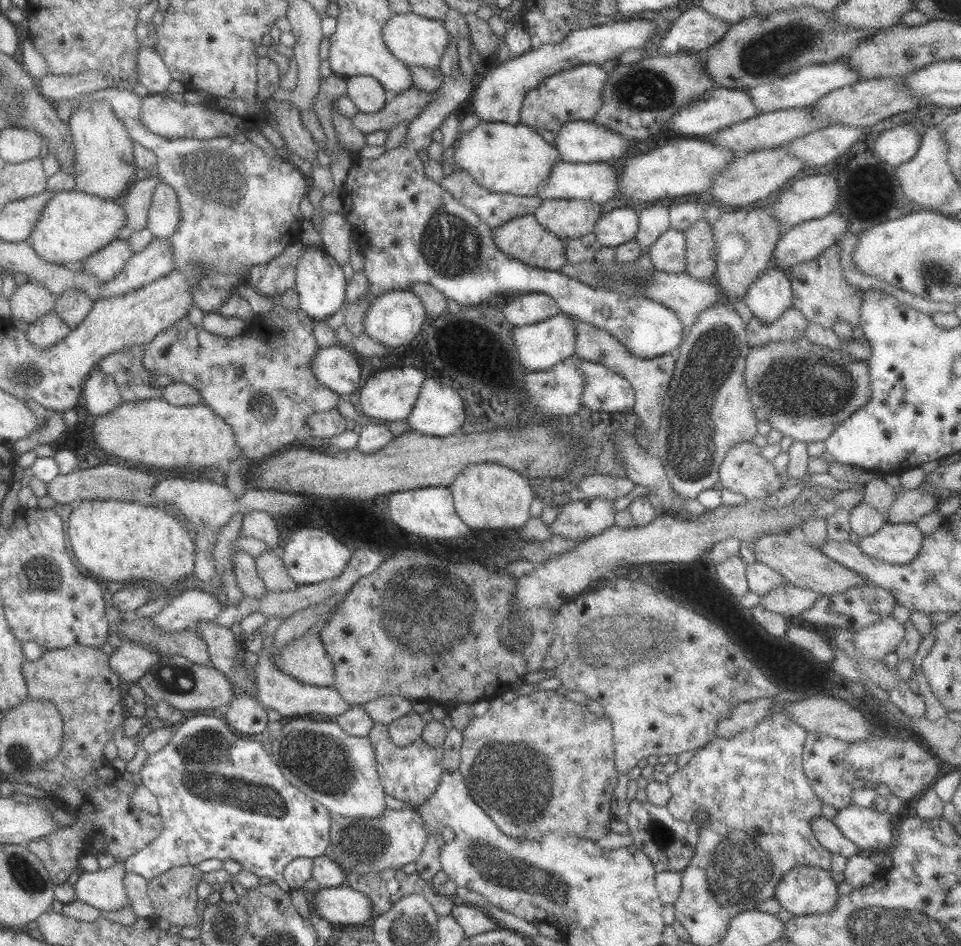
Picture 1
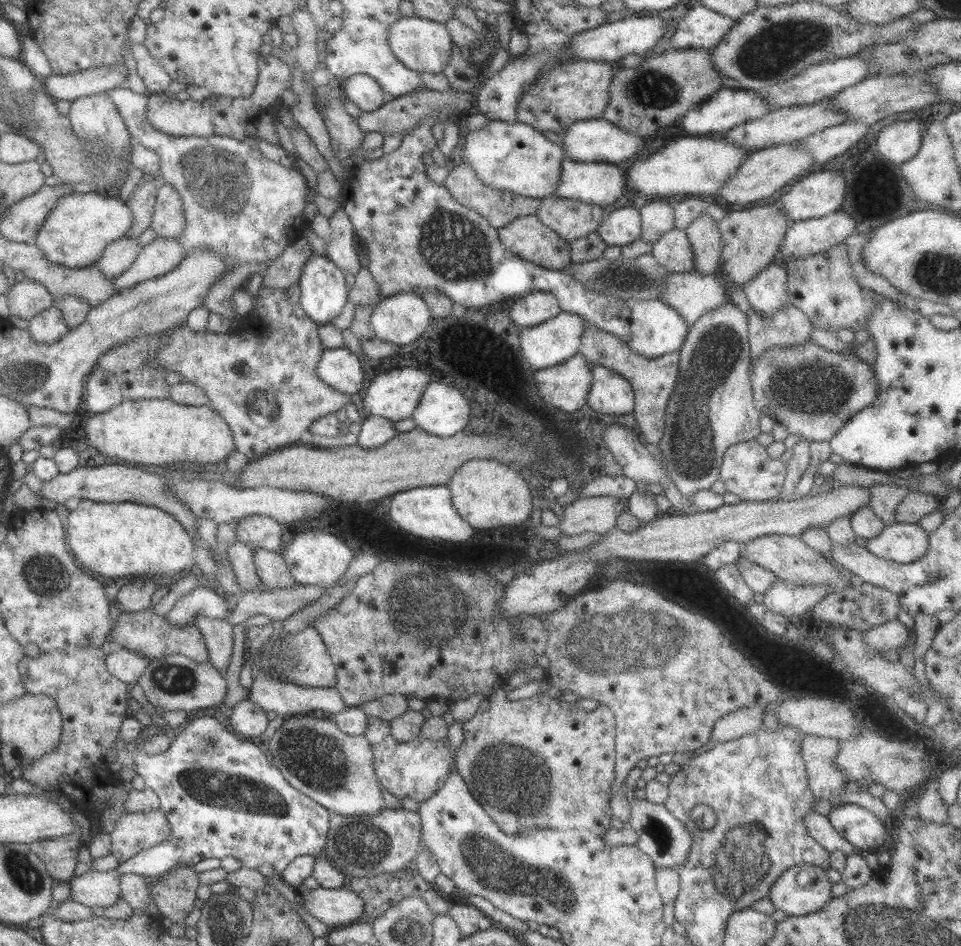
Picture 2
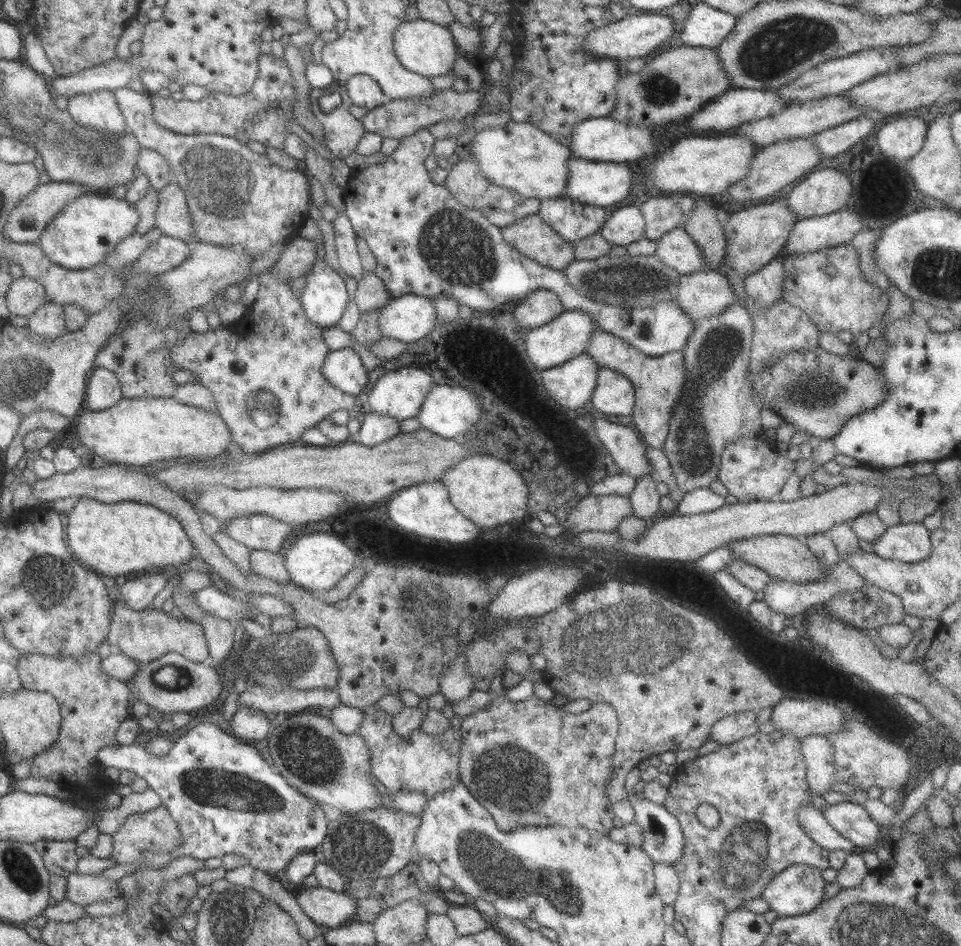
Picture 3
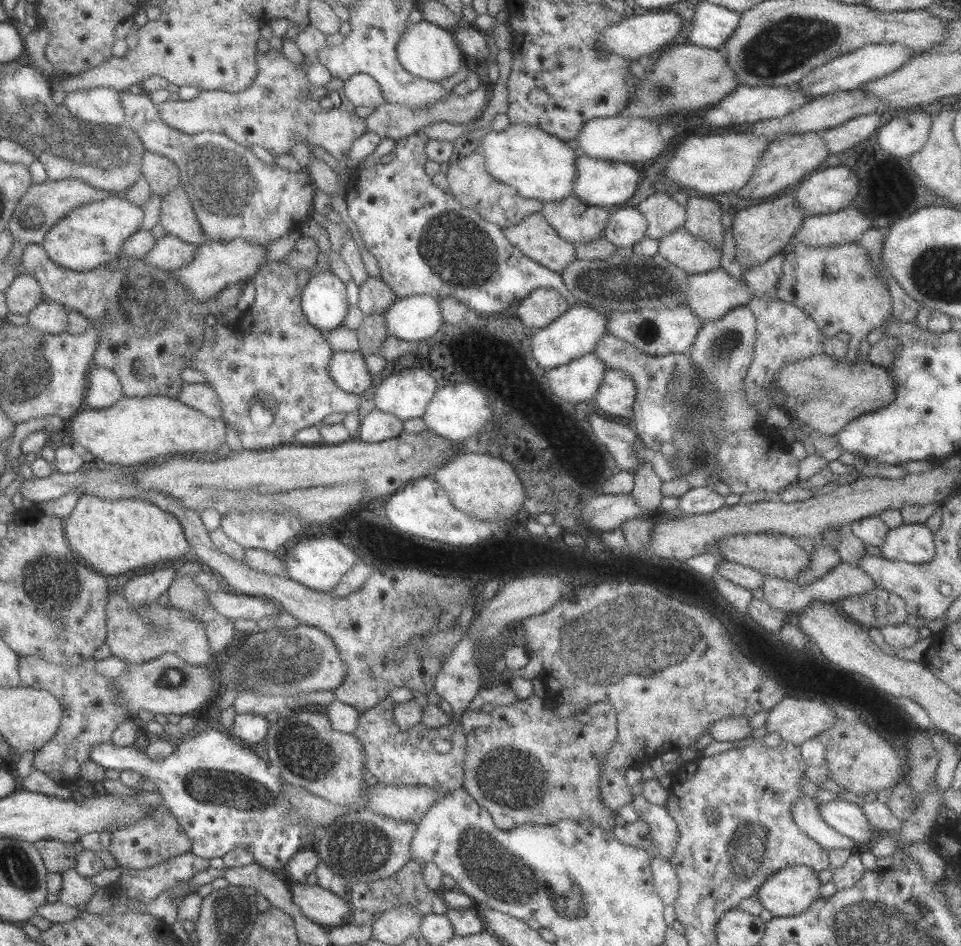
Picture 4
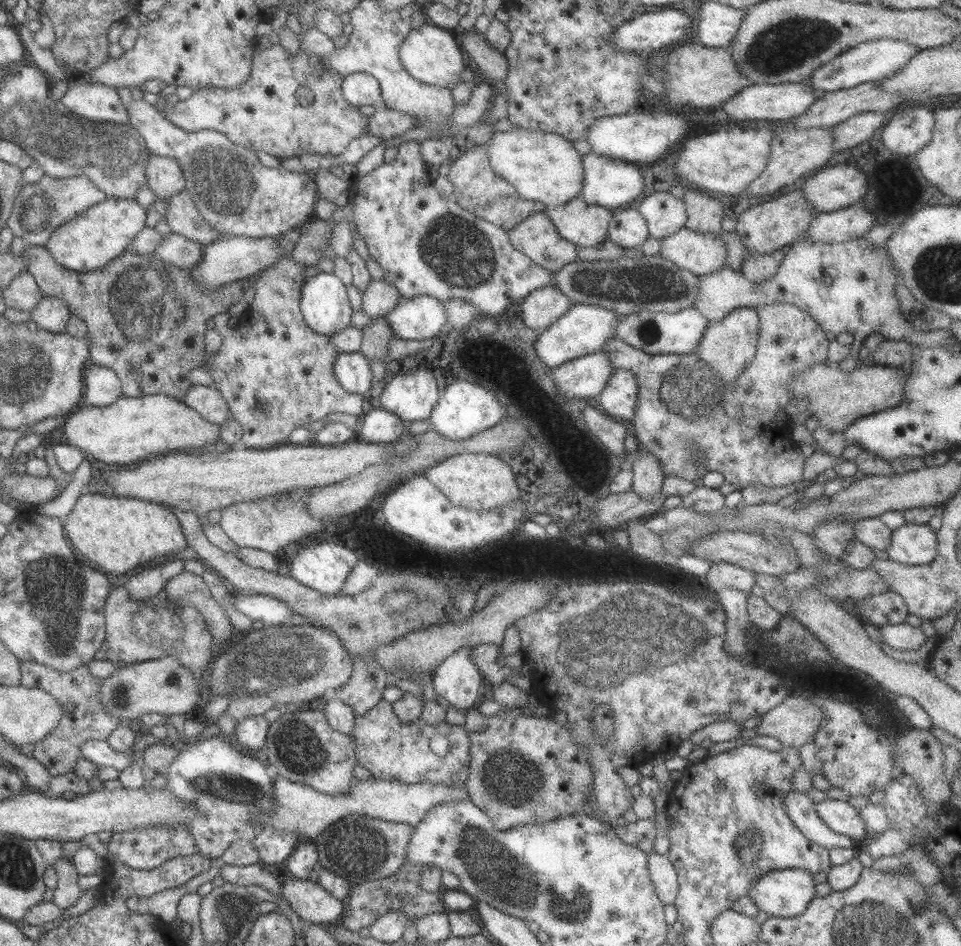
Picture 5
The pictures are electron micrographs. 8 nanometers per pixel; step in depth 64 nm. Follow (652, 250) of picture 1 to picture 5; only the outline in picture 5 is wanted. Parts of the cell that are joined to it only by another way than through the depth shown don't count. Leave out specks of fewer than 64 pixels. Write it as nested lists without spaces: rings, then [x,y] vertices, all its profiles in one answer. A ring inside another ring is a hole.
[[[685,227],[660,240],[658,255],[697,277],[725,267],[726,261],[720,236]]]

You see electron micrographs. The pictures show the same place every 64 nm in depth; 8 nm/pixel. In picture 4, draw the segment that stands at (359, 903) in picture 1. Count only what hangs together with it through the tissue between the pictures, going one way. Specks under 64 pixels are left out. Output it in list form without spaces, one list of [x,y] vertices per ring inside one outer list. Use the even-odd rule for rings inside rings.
[[[293,882],[287,890],[301,914],[326,929],[344,924],[351,912],[347,896],[337,896],[315,884]]]

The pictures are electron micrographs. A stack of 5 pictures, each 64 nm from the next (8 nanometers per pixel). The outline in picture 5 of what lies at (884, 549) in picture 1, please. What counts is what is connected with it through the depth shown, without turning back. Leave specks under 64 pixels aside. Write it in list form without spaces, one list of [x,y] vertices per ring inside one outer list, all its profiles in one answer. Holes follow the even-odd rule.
[[[903,523],[891,531],[889,538],[891,538],[891,541],[889,541],[889,547],[885,550],[889,560],[915,566],[929,564],[937,556],[937,535],[926,524]]]

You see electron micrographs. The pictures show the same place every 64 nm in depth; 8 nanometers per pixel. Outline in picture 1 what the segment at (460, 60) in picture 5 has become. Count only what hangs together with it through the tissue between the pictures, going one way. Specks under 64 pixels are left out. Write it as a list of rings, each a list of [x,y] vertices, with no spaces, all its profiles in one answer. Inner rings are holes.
[[[411,11],[406,13],[393,13],[385,23],[383,23],[383,42],[389,52],[403,62],[405,66],[422,66],[423,68],[439,68],[439,60],[443,54],[445,46],[451,39],[447,34],[443,21],[439,19],[428,19],[419,16]]]

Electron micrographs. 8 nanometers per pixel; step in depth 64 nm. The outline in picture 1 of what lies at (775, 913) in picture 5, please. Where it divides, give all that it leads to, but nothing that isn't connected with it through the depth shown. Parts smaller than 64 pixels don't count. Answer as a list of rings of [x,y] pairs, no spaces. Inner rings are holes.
[[[794,867],[779,880],[773,897],[795,916],[829,912],[839,897],[838,884],[829,874],[818,867]]]

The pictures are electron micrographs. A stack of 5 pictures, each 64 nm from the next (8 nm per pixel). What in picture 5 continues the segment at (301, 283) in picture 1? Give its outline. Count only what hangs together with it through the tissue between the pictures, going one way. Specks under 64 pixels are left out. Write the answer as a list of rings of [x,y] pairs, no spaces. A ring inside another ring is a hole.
[[[320,271],[301,286],[300,314],[305,324],[322,335],[339,332],[351,323],[351,305],[343,282],[334,273]]]

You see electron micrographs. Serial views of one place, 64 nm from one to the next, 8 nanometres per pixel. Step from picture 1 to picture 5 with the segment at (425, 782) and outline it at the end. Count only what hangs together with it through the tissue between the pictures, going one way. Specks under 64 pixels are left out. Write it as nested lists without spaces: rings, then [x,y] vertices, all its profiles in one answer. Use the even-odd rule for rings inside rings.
[[[381,699],[363,715],[356,716],[352,740],[355,741],[355,762],[364,766],[368,772],[389,782],[415,784],[433,782],[445,786],[461,786],[469,773],[469,738],[463,726],[448,723],[426,724],[423,720],[415,720],[402,724],[392,712],[392,703]],[[442,736],[447,740],[449,750],[444,756],[431,751],[429,742],[433,737]]]

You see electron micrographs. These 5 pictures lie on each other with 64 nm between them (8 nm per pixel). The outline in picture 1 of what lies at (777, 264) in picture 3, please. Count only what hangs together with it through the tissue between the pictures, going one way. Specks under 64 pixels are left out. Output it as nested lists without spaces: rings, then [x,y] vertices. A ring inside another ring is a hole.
[[[775,266],[767,267],[749,284],[742,298],[752,316],[761,322],[773,322],[783,310],[792,306],[787,273]]]

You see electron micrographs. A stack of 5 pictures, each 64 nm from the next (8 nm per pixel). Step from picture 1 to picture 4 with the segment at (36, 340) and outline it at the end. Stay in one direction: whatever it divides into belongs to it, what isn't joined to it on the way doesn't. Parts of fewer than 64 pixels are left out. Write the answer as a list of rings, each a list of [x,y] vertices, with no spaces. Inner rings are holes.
[[[44,298],[27,314],[28,324],[35,330],[57,334],[66,330],[67,309],[61,304]]]

